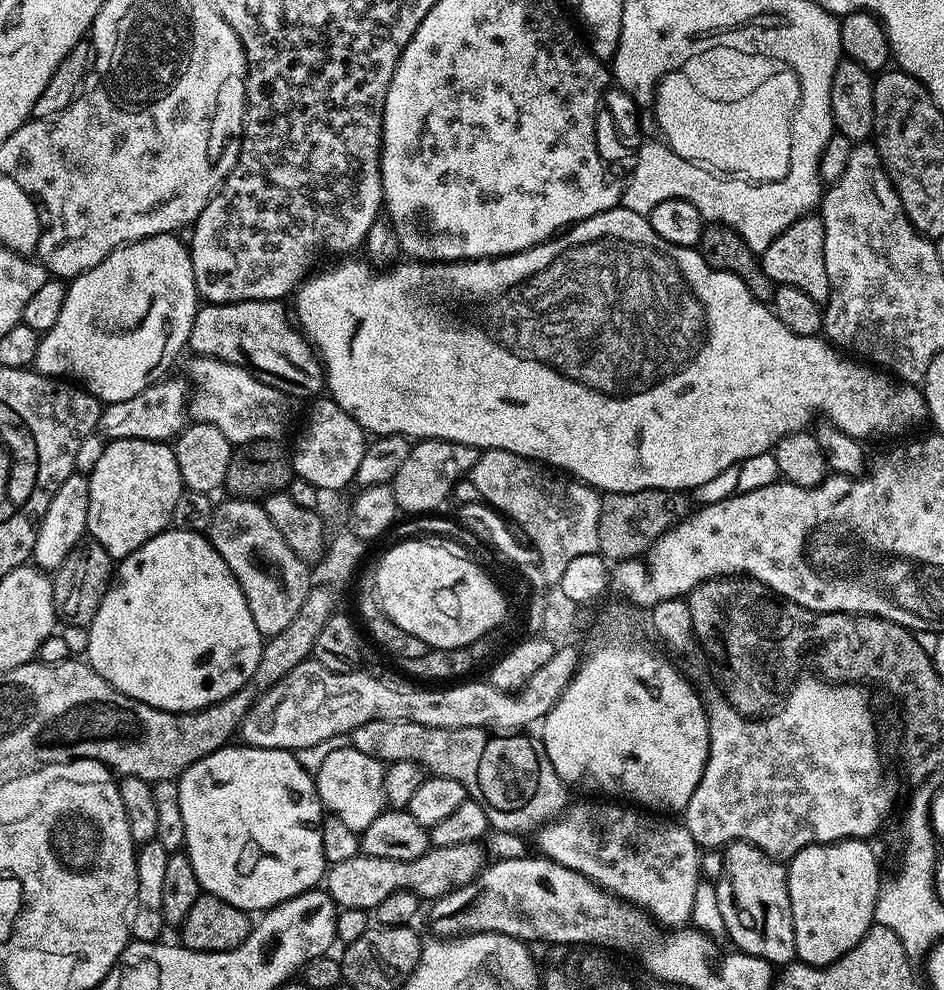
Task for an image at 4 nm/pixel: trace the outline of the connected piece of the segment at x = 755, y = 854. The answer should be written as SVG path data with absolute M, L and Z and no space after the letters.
M736 840L723 849L724 869L720 880L715 881L718 905L725 923L727 939L732 939L739 951L748 956L757 956L773 966L787 966L796 960L794 946L794 918L790 914L790 890L788 870L775 856L768 856L758 846Z

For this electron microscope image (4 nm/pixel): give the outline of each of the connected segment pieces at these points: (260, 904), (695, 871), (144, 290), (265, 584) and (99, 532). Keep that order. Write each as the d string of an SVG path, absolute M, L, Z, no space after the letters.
M225 746L216 752L204 756L198 762L189 766L180 777L178 777L178 803L182 805L182 823L186 825L186 838L184 848L190 858L190 866L194 866L194 874L198 878L201 889L207 895L222 898L222 902L230 902L230 906L238 906L243 912L249 914L263 914L269 908L278 906L290 898L294 898L303 892L311 892L317 887L316 884L325 879L326 861L322 850L321 824L326 819L326 809L320 802L320 795L316 789L316 781L313 773L308 772L298 762L295 751L286 748L250 748L239 746L232 748Z
M600 802L604 804L576 804L573 803L571 806L564 809L559 816L550 824L544 824L535 833L534 839L536 839L535 851L539 855L543 856L546 860L553 860L558 862L562 866L566 866L570 870L574 870L578 874L585 876L587 880L593 880L595 884L604 888L606 891L612 893L613 896L624 900L627 904L632 904L636 908L640 908L642 911L648 913L653 920L656 921L657 925L663 926L668 930L675 930L683 928L691 921L691 911L694 909L694 894L696 888L698 888L702 881L702 875L700 875L700 855L702 855L701 849L694 842L694 838L688 833L687 828L684 827L683 823L674 821L672 818L661 818L656 814L649 814L644 810L637 810L632 806L625 806L620 802Z
M167 232L166 234L147 236L141 240L136 240L132 244L123 244L121 248L116 248L106 258L102 258L102 262L98 262L98 266L86 270L80 276L71 277L68 284L68 293L66 294L66 303L62 306L62 314L58 314L58 322L54 322L54 326L50 326L50 330L39 337L34 361L35 371L41 372L43 376L53 378L71 378L83 385L89 394L104 404L126 402L126 398L134 398L134 394L142 394L157 380L165 379L169 375L168 367L179 358L180 351L185 351L188 348L190 330L194 326L194 318L198 307L192 254L189 245L185 241L183 244L179 240L180 238L179 235Z
M224 498L221 504L219 501L212 509L210 526L206 535L208 541L214 546L214 550L222 554L226 566L230 566L234 578L238 578L238 586L242 586L242 594L246 594L250 614L254 614L254 626L258 626L260 635L267 638L286 630L286 626L294 622L298 610L302 610L302 602L306 602L308 592L314 585L309 576L309 565L305 564L302 558L298 558L298 554L290 550L286 538L278 534L278 526L270 522L270 514L266 514L263 503L254 500Z
M163 440L107 441L98 464L87 474L90 486L90 510L87 535L113 556L129 556L138 546L165 531L171 525L174 506L186 491L178 474L176 449Z

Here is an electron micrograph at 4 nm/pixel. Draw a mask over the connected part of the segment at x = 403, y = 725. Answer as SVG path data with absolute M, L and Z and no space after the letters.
M375 720L366 722L366 726L358 726L350 733L351 747L362 750L362 754L370 754L374 758L388 764L409 760L419 764L425 773L442 778L454 778L454 782L462 782L469 797L478 794L474 784L474 772L478 772L478 736L475 728L435 728L422 726L418 722L402 722L401 720Z

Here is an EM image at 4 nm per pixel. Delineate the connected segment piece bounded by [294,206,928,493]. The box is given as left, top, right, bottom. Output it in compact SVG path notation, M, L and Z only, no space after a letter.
M617 206L605 212L594 214L582 222L572 225L571 228L564 229L563 232L553 236L552 239L543 240L538 246L515 252L509 256L493 256L490 260L421 262L409 259L404 262L408 264L398 264L399 262L396 262L388 268L390 269L389 272L380 270L377 276L372 276L374 268L371 263L365 262L363 259L361 259L362 261L352 259L356 258L341 259L344 261L337 268L328 268L325 272L318 273L317 276L315 274L309 275L301 283L294 293L294 301L296 300L294 320L300 331L307 336L309 345L314 349L316 355L320 357L321 364L324 365L327 395L346 414L350 414L350 417L356 419L365 433L371 434L373 437L400 435L411 438L413 441L449 440L455 444L465 444L477 450L490 448L494 450L510 450L510 454L525 456L527 460L534 460L553 470L559 470L561 473L567 474L569 477L575 478L587 484L588 487L599 490L601 493L633 492L634 490L646 490L647 488L691 490L702 486L702 482L710 482L710 478L716 477L722 470L735 468L743 463L744 460L754 457L754 455L771 453L775 449L776 443L786 434L805 431L813 423L812 416L818 415L819 412L824 415L821 417L827 423L838 426L838 430L850 434L855 440L861 442L868 442L871 436L896 436L899 432L904 432L907 428L914 427L915 424L925 423L928 414L924 393L917 385L905 384L883 370L877 370L867 363L857 362L855 359L849 358L843 351L837 350L828 343L827 339L820 336L803 336L802 334L794 334L794 330L786 330L786 326L782 326L782 322L778 322L778 318L771 307L763 304L758 298L754 298L754 294L750 294L750 290L746 286L746 282L742 282L742 278L738 278L729 272L714 270L702 259L696 248L683 248L677 244L666 242L666 238L658 238L658 234L654 234L654 226L650 226L647 215L635 213L623 206Z

